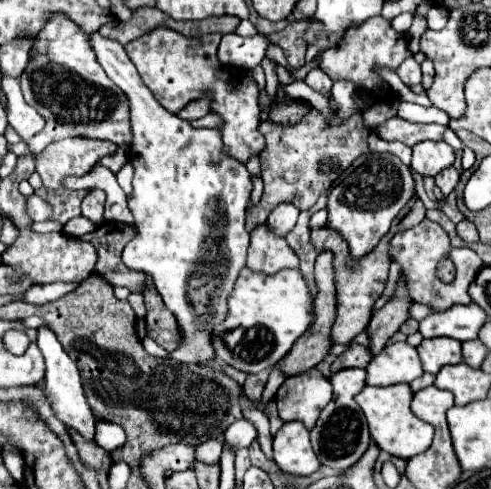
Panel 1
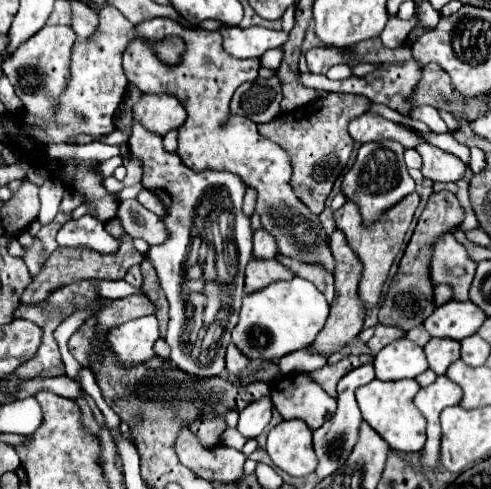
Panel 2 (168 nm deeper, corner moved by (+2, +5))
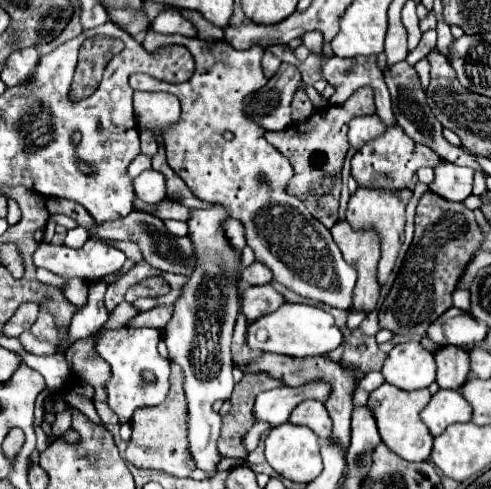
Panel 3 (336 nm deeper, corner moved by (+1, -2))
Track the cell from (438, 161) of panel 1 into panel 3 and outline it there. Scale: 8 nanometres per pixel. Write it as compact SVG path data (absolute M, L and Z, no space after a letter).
M441 161L435 169L435 179L429 183L429 189L449 201L463 201L471 195L473 187L473 169L459 167L449 161Z

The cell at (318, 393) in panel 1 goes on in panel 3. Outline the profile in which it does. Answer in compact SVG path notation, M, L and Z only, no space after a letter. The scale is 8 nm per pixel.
M305 399L303 403L299 403L293 409L289 423L307 425L319 439L331 437L331 417L329 417L325 405L317 399Z

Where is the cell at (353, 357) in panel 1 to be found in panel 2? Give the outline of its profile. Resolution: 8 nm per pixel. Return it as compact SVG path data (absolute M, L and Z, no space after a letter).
M362 354L362 356L348 356L348 358L342 358L336 364L326 364L324 368L314 370L314 372L306 372L306 374L310 374L310 378L314 382L318 382L332 398L336 398L338 380L342 376L346 376L346 372L350 372L350 370L362 366L362 364L368 364L368 362L372 362L372 358L366 356L366 354Z

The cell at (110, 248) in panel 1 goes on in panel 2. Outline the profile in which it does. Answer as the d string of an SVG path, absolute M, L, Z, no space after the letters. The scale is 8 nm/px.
M110 230L112 236L122 236L122 242L120 242L120 250L116 254L108 254L108 256L100 256L96 252L90 252L86 248L56 248L52 252L52 256L48 258L44 270L32 280L32 284L24 290L22 298L20 298L20 304L26 304L26 306L32 306L32 304L40 304L42 300L46 300L54 290L62 288L62 286L68 286L72 282L78 282L78 280L122 280L124 274L128 272L128 268L132 264L140 264L144 258L142 254L132 246L132 238L128 234L124 234L122 230Z

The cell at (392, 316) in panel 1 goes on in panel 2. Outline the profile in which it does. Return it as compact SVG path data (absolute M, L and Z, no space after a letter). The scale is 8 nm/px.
M436 192L432 194L430 202L426 204L418 226L414 230L414 236L410 238L404 256L400 260L398 272L394 276L394 282L388 288L388 294L384 298L384 304L380 306L378 312L378 320L380 324L386 326L398 326L402 330L412 330L414 326L420 326L434 310L434 284L430 280L430 262L432 262L432 246L436 242L436 238L440 238L442 234L452 232L454 228L458 228L464 222L464 208L460 206L460 202L456 200L456 196L452 192Z

